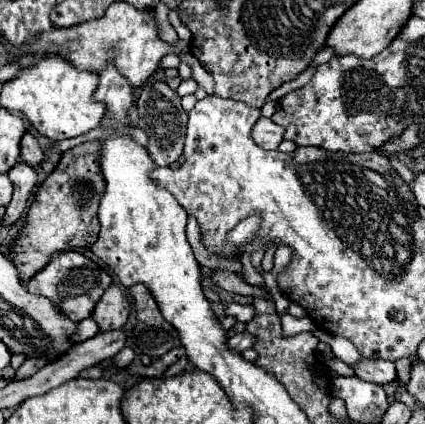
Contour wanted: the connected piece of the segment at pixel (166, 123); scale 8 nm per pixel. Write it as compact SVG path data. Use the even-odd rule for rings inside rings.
M151 79L139 89L137 97L137 113L139 113L139 127L147 133L149 143L147 151L151 153L151 159L157 167L167 167L175 163L183 153L183 141L185 141L185 123L187 123L187 111L181 107L181 97L177 91L173 91L165 81Z

